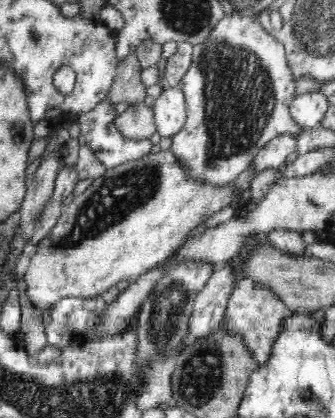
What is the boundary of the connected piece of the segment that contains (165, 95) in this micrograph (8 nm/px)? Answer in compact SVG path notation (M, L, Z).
M165 86L154 107L156 132L161 137L173 137L181 132L186 121L185 95L179 86Z

